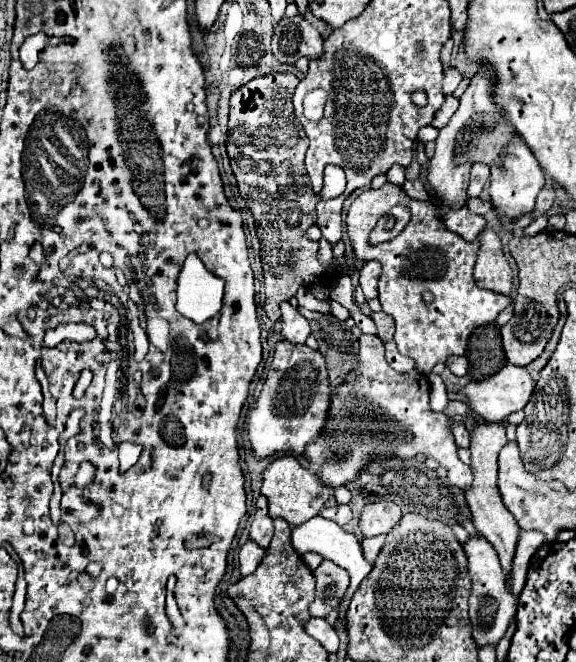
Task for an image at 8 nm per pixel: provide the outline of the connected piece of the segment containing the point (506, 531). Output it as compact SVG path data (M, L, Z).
M489 423L489 425L477 425L471 431L471 469L473 469L473 485L469 489L469 493L465 493L467 505L471 509L473 515L473 525L475 529L487 537L487 541L495 547L503 573L505 573L505 581L507 587L511 585L511 567L513 567L513 557L515 557L515 547L519 541L519 531L521 527L517 525L517 519L505 509L501 495L499 495L499 487L497 487L497 455L501 451L501 445L507 443L505 437L505 427L501 427L499 423Z

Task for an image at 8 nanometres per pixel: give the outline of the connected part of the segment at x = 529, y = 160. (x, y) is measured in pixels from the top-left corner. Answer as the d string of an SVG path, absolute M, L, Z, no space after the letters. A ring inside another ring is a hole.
M513 135L513 139L501 149L501 155L497 159L497 165L491 165L491 203L495 205L497 215L507 215L509 219L519 219L525 213L531 213L535 207L535 199L539 191L545 185L545 173L537 165L537 159L533 153L529 153L529 147L525 141L521 141L519 135Z

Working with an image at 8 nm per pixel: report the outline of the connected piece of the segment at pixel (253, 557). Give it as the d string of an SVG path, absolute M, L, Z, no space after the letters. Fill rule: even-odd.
M247 541L241 551L239 551L239 563L241 563L241 575L251 575L257 565L261 563L261 559L265 557L265 549L261 545L257 545L255 541Z

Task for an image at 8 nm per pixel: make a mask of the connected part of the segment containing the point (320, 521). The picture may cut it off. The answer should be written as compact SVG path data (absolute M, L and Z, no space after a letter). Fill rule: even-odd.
M315 515L315 517L311 517L309 521L293 527L291 541L293 541L295 551L299 551L301 555L307 553L307 551L315 551L315 553L321 553L325 559L329 559L329 561L333 561L333 563L337 563L337 565L341 565L343 569L349 571L349 575L351 575L351 585L349 585L345 597L343 597L343 601L341 601L341 605L339 605L339 621L345 625L347 605L349 605L351 597L353 597L353 594L357 591L359 583L369 575L369 569L373 567L371 563L367 563L367 561L363 559L359 541L357 541L351 533L347 533L343 527L339 527L337 523L333 523L333 521L329 521L329 519L321 517L321 515Z

